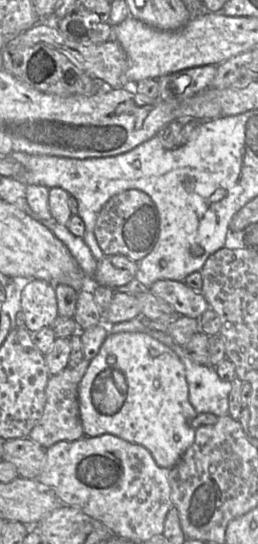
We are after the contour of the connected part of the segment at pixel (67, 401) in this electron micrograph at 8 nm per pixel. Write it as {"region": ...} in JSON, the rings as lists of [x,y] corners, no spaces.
{"region":[[[82,360],[76,367],[66,367],[60,373],[51,375],[47,382],[44,411],[28,437],[47,449],[60,441],[76,441],[84,436],[79,413],[78,385],[90,361]]]}

